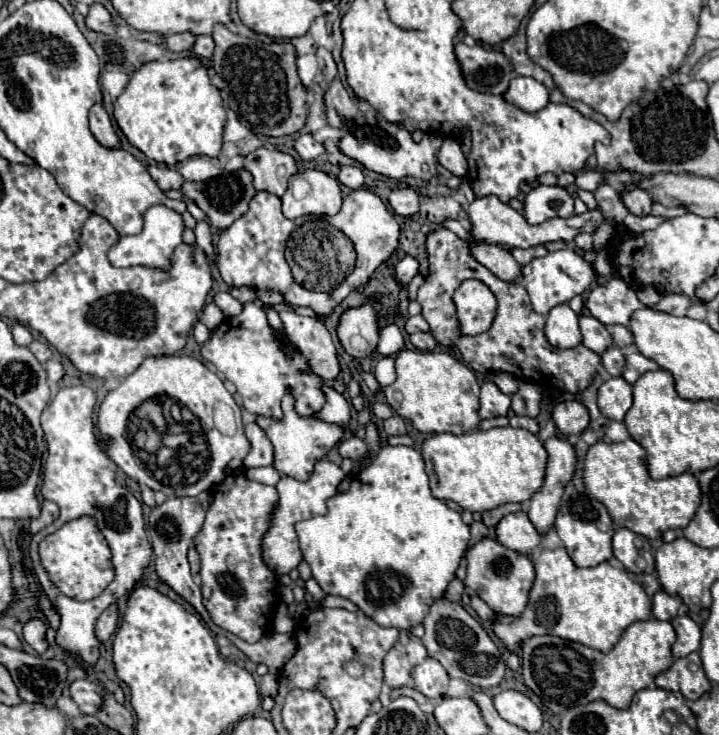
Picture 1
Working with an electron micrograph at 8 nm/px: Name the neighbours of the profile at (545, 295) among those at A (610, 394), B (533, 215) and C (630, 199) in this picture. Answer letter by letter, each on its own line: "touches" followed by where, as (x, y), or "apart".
A: apart
B: apart
C: apart

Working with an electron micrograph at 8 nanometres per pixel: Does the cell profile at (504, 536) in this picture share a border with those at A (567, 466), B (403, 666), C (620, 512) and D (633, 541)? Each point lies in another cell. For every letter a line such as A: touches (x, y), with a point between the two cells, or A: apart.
A: touches (532, 522)
B: apart
C: apart
D: apart

